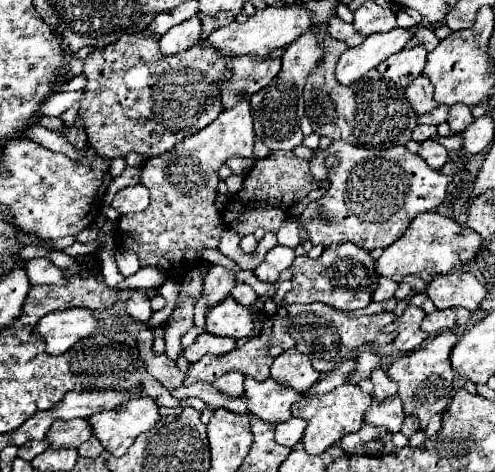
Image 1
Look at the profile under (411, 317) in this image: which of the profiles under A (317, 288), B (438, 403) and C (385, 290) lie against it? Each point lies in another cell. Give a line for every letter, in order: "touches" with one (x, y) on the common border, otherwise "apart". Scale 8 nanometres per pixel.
A: apart
B: touches (413, 350)
C: apart

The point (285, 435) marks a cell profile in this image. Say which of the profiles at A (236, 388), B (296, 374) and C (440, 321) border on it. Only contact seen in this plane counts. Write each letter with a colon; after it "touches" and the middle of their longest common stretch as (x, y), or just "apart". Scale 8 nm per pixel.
A: apart
B: apart
C: apart

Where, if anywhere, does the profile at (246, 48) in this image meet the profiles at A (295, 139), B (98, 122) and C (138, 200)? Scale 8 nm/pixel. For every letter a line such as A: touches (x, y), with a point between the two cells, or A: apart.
A: touches (298, 37)
B: touches (215, 49)
C: apart

